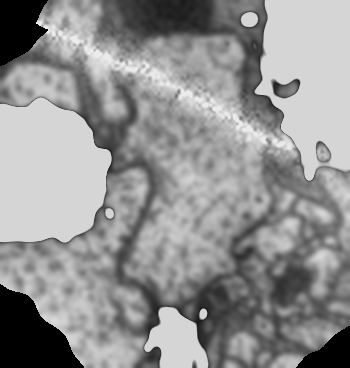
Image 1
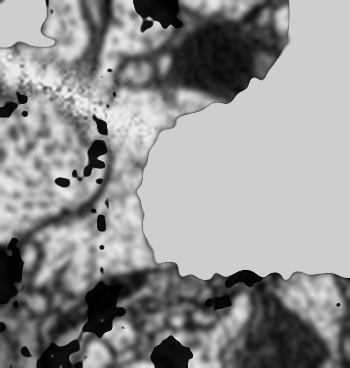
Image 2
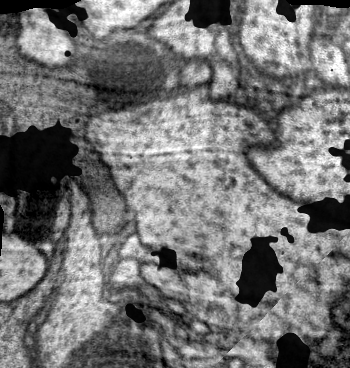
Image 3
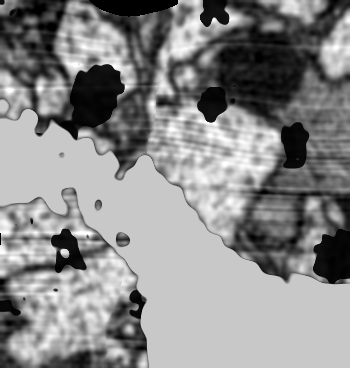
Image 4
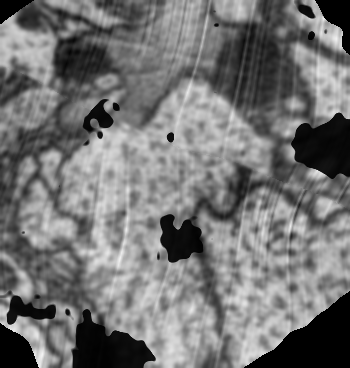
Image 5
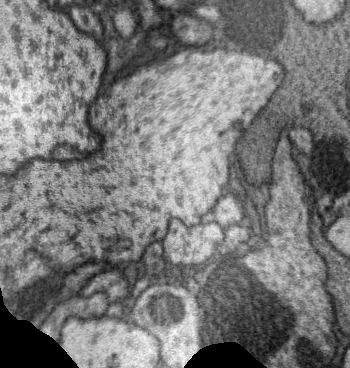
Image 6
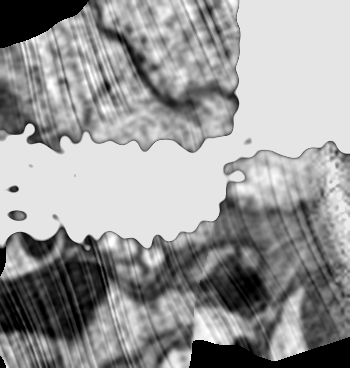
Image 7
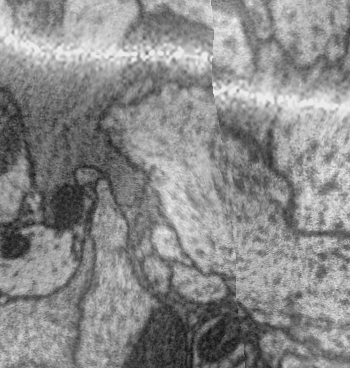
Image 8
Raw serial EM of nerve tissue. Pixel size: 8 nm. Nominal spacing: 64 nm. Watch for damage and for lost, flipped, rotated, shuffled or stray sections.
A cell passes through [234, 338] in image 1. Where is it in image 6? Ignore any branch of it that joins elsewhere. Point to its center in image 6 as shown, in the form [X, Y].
[110, 281]

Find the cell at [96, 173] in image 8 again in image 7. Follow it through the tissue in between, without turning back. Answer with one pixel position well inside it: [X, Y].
[247, 258]

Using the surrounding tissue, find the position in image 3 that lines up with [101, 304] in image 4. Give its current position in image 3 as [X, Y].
[287, 259]

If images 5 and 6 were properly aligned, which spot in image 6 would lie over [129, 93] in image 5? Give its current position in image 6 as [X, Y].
[288, 128]

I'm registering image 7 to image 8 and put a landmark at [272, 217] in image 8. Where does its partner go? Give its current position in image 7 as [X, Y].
[191, 116]

